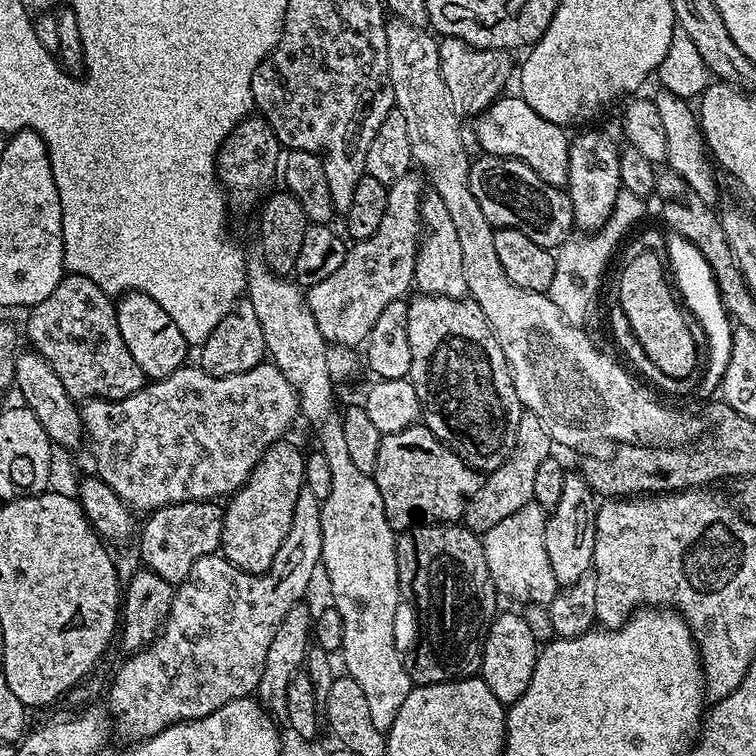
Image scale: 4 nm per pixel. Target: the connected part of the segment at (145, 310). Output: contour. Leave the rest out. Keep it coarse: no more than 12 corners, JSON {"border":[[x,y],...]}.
{"border":[[154,298],[115,301],[122,342],[149,381],[185,367],[189,342]]}

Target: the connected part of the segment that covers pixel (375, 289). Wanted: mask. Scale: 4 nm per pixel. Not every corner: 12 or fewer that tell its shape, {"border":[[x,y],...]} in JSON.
{"border":[[415,171],[330,278],[307,289],[329,345],[363,345],[416,279]]}

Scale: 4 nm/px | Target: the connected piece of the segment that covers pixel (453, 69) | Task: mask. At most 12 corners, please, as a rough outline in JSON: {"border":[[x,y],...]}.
{"border":[[453,36],[439,46],[454,110],[479,116],[505,91],[509,53]]}

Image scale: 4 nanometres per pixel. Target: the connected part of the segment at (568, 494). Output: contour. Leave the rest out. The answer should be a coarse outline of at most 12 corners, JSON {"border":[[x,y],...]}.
{"border":[[565,475],[547,513],[546,554],[557,585],[593,571],[598,497]]}

